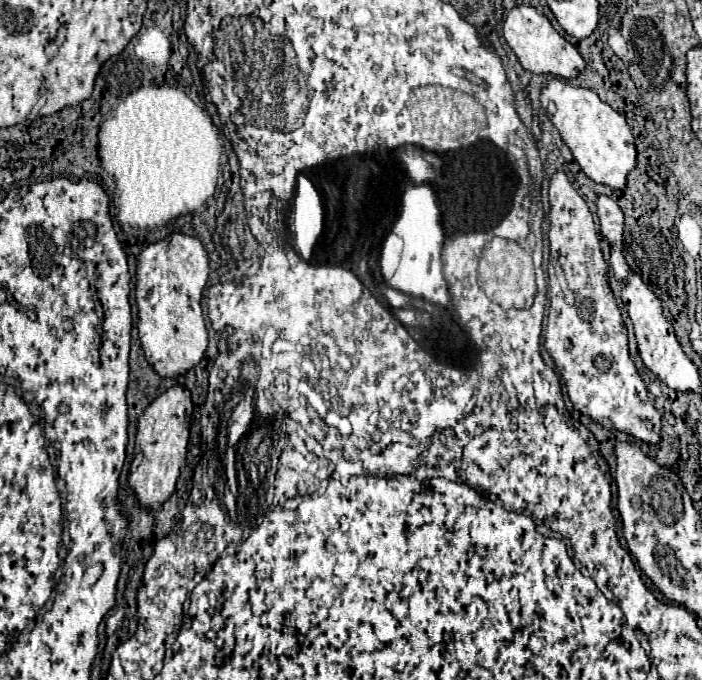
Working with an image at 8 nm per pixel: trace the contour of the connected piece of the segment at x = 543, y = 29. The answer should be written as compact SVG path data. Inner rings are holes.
M515 6L503 26L503 36L507 44L513 48L517 54L521 66L533 74L555 74L565 80L577 78L585 70L585 60L577 52L573 44L569 44L547 20L547 16L539 14L533 6Z

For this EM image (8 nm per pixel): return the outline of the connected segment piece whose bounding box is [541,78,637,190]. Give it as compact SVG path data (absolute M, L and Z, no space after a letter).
M553 78L541 92L541 106L549 112L551 122L559 130L563 142L573 152L573 158L581 166L581 170L599 184L611 186L613 190L623 190L627 184L627 174L635 168L635 136L625 122L625 118L615 112L609 104L601 102L593 90L569 86L561 78Z

